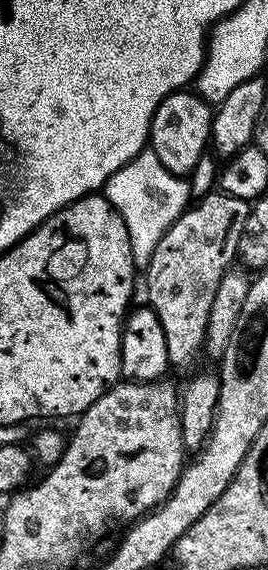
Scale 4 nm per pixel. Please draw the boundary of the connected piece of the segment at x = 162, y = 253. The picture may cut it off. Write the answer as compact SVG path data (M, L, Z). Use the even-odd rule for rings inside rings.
M220 192L209 194L206 198L199 199L197 203L194 201L167 228L166 234L155 247L149 266L143 270L145 290L149 293L147 305L155 312L155 316L159 316L159 324L163 324L163 336L167 336L170 367L189 366L197 357L202 357L205 333L211 316L211 303L215 300L215 288L219 288L219 280L223 280L223 276L237 258L239 236L249 215L249 207L250 203Z

